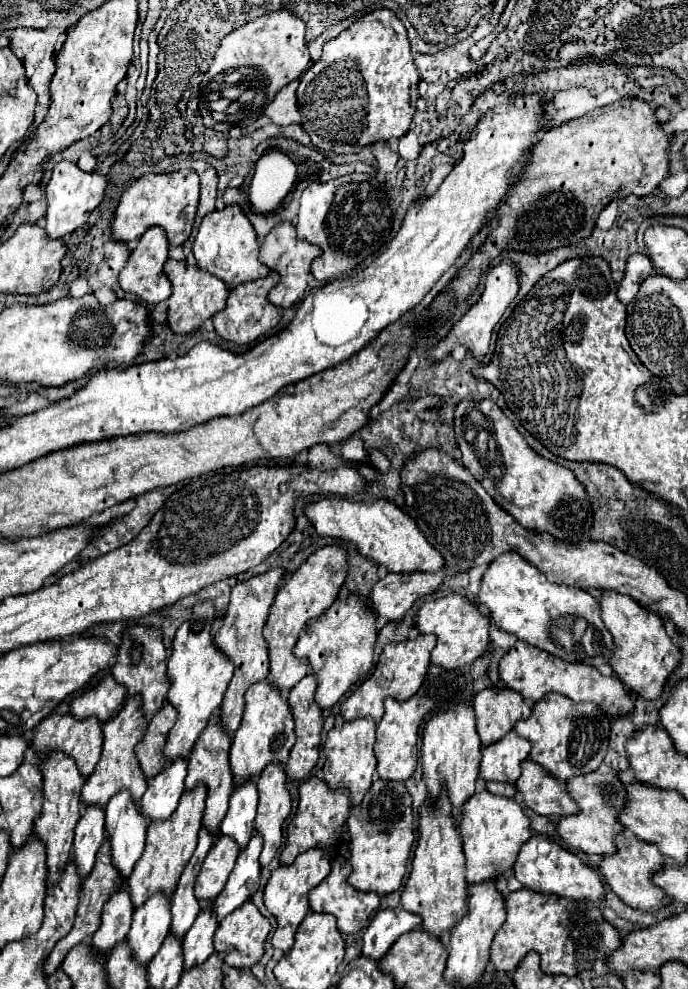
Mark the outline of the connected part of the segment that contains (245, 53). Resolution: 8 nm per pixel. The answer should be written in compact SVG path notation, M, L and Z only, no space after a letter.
M273 11L245 23L229 33L213 59L213 65L203 77L199 109L207 127L227 133L233 127L247 127L255 123L275 93L287 83L301 77L309 65L309 51L305 45L305 23L291 11Z

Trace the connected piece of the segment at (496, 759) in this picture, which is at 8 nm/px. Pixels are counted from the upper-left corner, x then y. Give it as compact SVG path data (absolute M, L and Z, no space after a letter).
M509 731L505 739L483 747L481 767L479 775L485 781L507 781L515 783L521 775L521 763L531 753L531 743L517 735L515 731Z

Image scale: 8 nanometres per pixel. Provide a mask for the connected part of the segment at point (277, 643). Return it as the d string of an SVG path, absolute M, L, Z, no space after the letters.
M327 545L317 549L309 559L291 573L283 587L279 589L275 603L269 613L269 625L265 625L265 639L269 643L269 659L271 659L271 677L269 681L279 687L283 693L289 691L295 683L299 683L301 677L309 673L309 661L299 659L293 655L293 647L299 639L299 633L309 623L309 619L323 615L325 609L331 607L331 603L337 599L337 593L345 581L347 575L347 551L341 545Z

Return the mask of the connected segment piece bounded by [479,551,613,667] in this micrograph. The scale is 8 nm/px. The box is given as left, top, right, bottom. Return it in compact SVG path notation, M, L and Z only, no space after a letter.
M515 551L497 555L485 575L481 577L481 587L479 587L479 603L483 603L489 609L489 617L491 621L505 633L513 633L517 639L539 647L555 657L561 657L569 663L583 663L583 665L593 665L599 667L603 663L609 663L611 653L613 653L613 639L611 633L607 631L607 627L601 621L601 607L599 601L573 585L555 585L549 583L545 579L545 575L541 575L541 571L537 571L531 563L527 563L521 555L517 555Z

